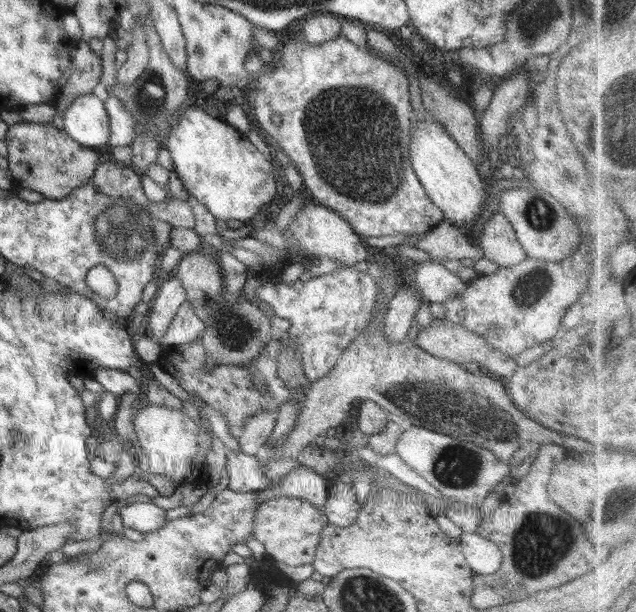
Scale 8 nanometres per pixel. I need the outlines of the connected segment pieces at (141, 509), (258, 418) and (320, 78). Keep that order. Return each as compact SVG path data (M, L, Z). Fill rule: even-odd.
M136 502L118 509L123 526L142 533L151 533L167 521L167 510L150 502Z
M263 410L244 422L242 436L238 438L242 453L258 457L270 435L274 433L277 416L277 411Z
M342 34L322 44L310 44L306 39L286 44L278 60L272 62L272 72L267 70L264 75L254 77L254 118L260 124L262 135L274 139L291 164L297 167L304 179L303 191L310 202L326 206L342 216L362 237L424 234L445 220L442 210L426 195L410 163L414 114L409 79L398 60L376 55L369 47L360 49ZM274 114L280 114L280 126L273 124Z

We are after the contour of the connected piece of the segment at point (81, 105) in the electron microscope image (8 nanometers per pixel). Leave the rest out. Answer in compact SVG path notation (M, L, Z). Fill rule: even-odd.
M94 93L78 96L61 114L64 131L82 147L109 145L109 116L104 102Z

